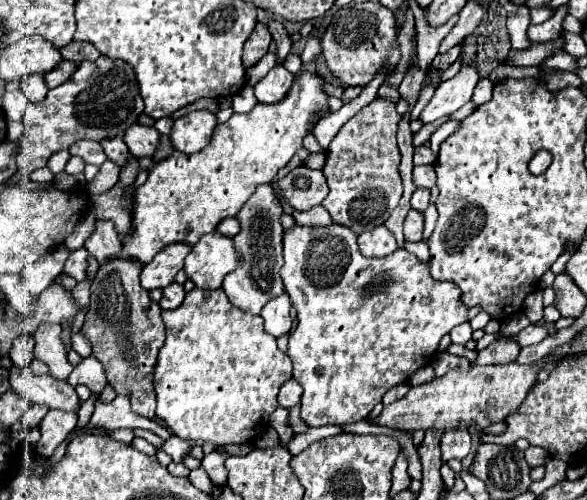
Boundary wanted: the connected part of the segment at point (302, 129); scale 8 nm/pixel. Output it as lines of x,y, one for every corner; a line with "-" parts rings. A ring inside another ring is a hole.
302,71
294,75
294,83
280,103
258,103
250,113
234,113
226,123
218,125
212,135
212,141
208,143
208,147
204,147
204,151
196,151
192,155
174,151
164,161
154,163
146,183
136,189
132,203
134,231
128,239
122,241
122,253
118,257
140,259
142,263
148,263
152,255
156,255
162,247
178,241
194,245
202,235
214,231
214,227
222,219
236,217
244,201
256,191
256,185
272,183
276,179
278,169
284,167
292,159
292,155
302,147
302,139
314,127
314,117
328,111
328,93
324,91
324,85
326,79
318,73

